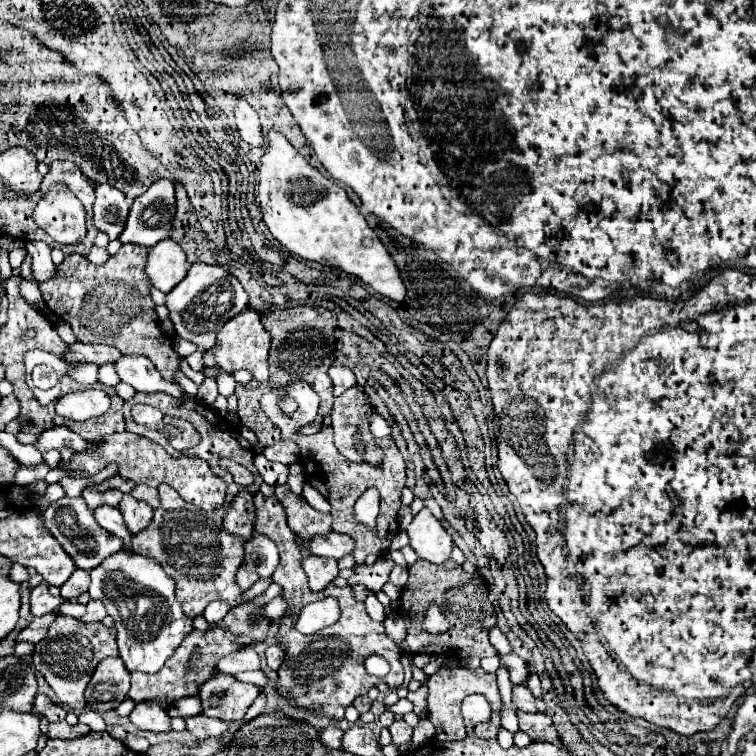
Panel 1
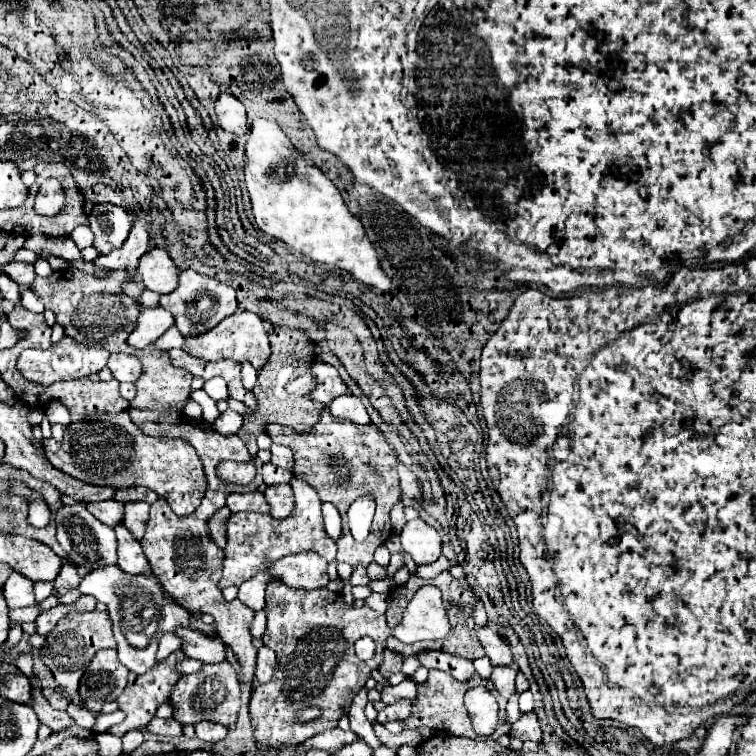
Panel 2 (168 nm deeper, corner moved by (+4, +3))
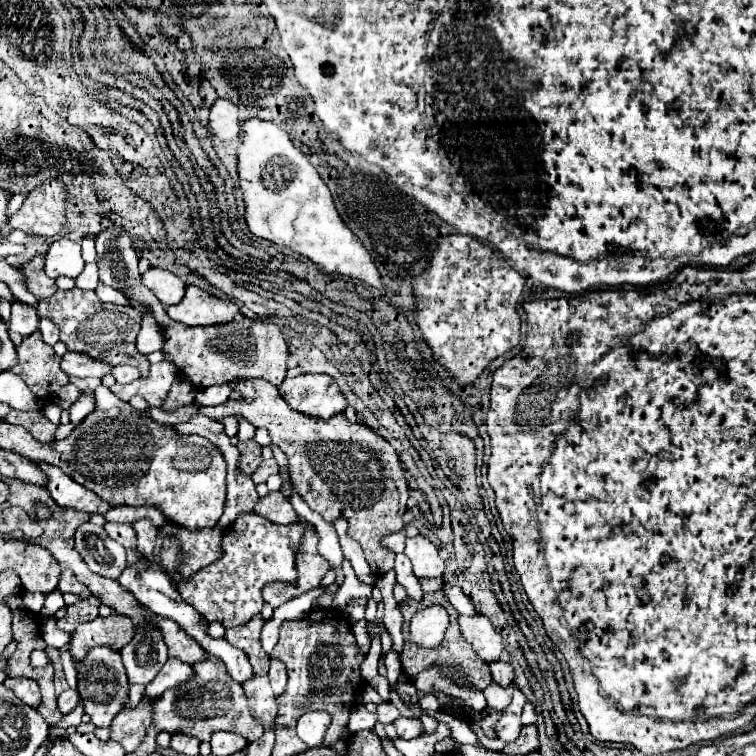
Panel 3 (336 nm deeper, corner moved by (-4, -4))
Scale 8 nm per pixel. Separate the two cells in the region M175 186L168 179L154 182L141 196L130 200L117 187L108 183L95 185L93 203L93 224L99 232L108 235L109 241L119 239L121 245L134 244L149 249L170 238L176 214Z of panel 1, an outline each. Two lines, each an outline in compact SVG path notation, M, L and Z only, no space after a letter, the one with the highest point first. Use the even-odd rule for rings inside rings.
M161 179L154 182L141 196L132 200L126 227L124 227L119 239L121 245L134 244L149 249L162 240L170 238L176 214L174 190L175 186L170 180Z
M108 183L95 185L93 224L109 241L120 239L126 227L132 200Z

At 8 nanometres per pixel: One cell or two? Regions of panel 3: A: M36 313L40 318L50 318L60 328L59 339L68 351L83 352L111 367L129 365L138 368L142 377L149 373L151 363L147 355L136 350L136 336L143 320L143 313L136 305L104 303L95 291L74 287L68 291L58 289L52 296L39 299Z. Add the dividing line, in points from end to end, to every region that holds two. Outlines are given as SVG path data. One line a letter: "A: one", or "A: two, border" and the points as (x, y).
A: one

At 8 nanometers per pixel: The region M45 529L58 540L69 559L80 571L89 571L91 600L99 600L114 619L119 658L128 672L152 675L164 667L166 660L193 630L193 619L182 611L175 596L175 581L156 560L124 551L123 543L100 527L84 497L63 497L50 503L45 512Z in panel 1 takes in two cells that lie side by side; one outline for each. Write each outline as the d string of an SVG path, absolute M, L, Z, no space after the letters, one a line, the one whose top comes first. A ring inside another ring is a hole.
M63 497L61 500L50 503L45 512L44 527L58 540L69 559L73 560L73 564L80 571L92 571L100 567L104 560L123 549L120 538L100 527L93 511L85 504L84 497Z
M133 551L117 552L100 567L89 571L91 600L99 600L114 619L119 658L128 672L152 675L164 667L166 660L193 630L193 619L182 611L175 596L175 581L164 572L156 560Z

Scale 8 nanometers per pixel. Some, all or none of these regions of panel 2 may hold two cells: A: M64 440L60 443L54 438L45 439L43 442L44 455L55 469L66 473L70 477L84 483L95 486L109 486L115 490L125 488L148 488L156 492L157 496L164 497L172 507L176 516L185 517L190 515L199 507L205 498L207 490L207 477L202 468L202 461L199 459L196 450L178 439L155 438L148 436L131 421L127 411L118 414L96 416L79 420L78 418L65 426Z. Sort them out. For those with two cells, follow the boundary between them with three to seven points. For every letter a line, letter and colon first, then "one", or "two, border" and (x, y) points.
A: one

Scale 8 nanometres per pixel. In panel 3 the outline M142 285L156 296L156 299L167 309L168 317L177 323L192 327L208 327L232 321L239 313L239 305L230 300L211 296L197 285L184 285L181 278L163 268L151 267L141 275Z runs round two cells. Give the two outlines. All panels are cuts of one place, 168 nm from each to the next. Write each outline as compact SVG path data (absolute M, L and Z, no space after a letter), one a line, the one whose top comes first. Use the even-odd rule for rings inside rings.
M151 267L141 275L142 285L156 296L163 307L180 303L185 295L187 285L181 278L163 268Z
M187 285L183 300L166 309L169 319L192 327L224 324L239 313L238 303L211 296L197 285Z

